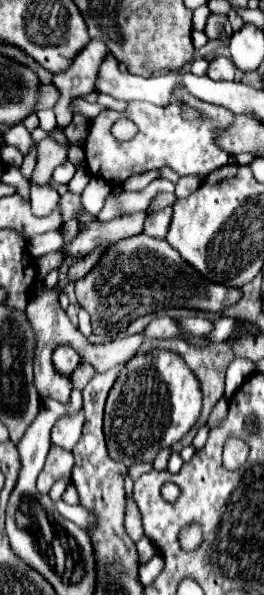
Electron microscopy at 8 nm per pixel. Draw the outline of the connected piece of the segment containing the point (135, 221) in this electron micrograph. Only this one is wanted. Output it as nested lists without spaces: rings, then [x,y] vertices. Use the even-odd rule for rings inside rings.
[[[86,212],[80,214],[80,222],[86,226],[82,232],[78,232],[76,240],[68,246],[68,254],[88,254],[98,246],[114,244],[122,238],[130,238],[144,232],[144,220],[146,212],[136,212],[132,216],[116,218],[112,222],[98,222],[96,218],[90,218]]]

